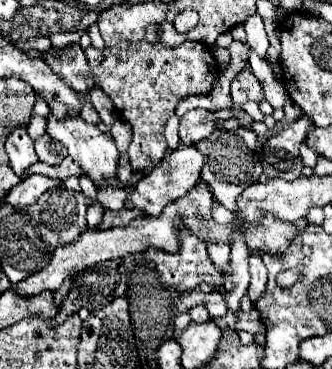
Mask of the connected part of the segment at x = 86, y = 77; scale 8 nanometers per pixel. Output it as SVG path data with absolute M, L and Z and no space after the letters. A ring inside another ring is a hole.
M71 43L61 51L49 51L43 55L43 59L49 63L49 67L65 79L69 87L73 87L79 93L91 93L91 89L97 85L95 73L89 67L85 51L79 47L79 43Z

